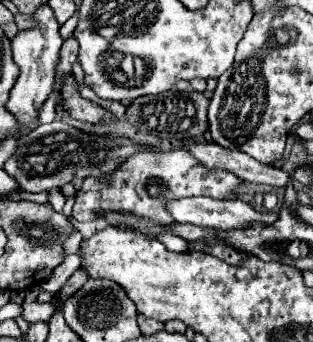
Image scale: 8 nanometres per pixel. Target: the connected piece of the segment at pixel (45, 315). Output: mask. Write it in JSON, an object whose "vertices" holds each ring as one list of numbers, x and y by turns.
{"vertices":[[58,293,52,297,52,301,48,301,48,303,38,303,38,301,34,301,34,303,24,303,24,313,22,313,22,317,28,321,28,323,32,323,32,321,48,321,56,311,60,311,60,307,62,307,62,301,60,301,60,297,58,297]]}

